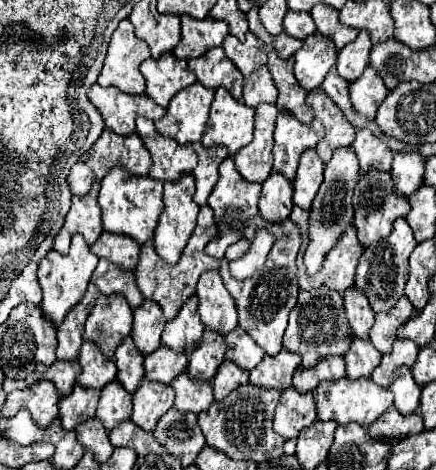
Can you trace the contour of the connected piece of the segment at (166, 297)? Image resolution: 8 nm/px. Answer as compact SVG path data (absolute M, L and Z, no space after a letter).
M208 205L200 207L200 213L198 213L198 221L196 221L196 227L192 231L192 237L186 245L186 249L182 251L182 257L178 261L178 265L170 267L166 265L154 251L154 245L152 241L150 243L144 243L140 247L140 261L138 261L138 267L134 269L134 275L136 275L136 285L140 289L140 293L144 295L144 299L150 299L154 303L158 303L164 311L164 317L168 321L172 321L178 311L182 309L182 305L186 303L188 297L192 297L196 293L196 281L200 277L200 273L204 271L210 271L210 269L216 269L218 267L218 261L216 259L210 259L206 253L204 253L204 247L206 243L216 237L216 223L214 223L214 217L212 217L212 209Z

